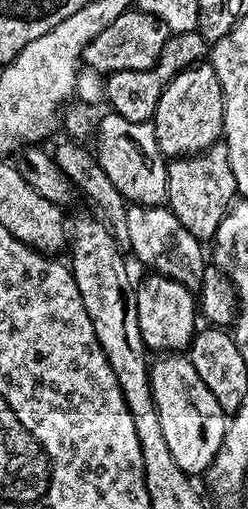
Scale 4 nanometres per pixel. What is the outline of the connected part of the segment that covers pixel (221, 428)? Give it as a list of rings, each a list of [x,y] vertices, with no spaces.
[[[164,353],[151,364],[152,392],[158,409],[158,421],[162,421],[162,434],[166,437],[166,446],[178,461],[178,469],[193,477],[203,476],[211,467],[222,437],[228,428],[229,416],[214,401],[214,393],[206,389],[198,369],[184,353]]]

